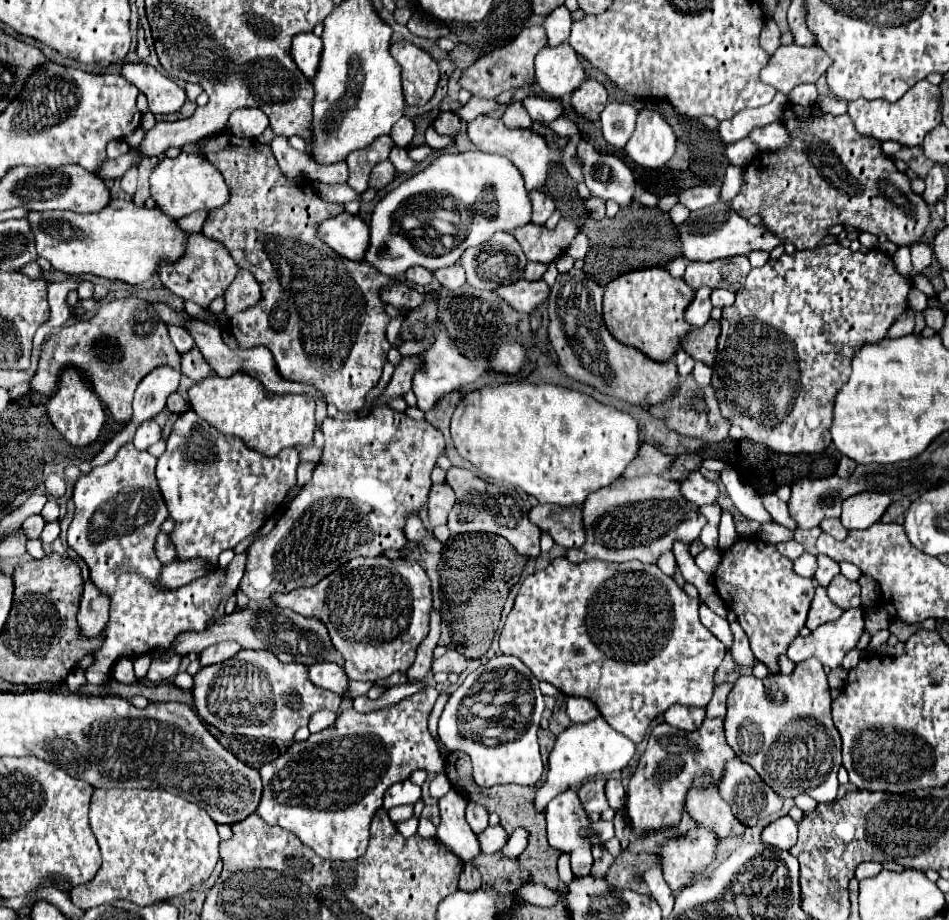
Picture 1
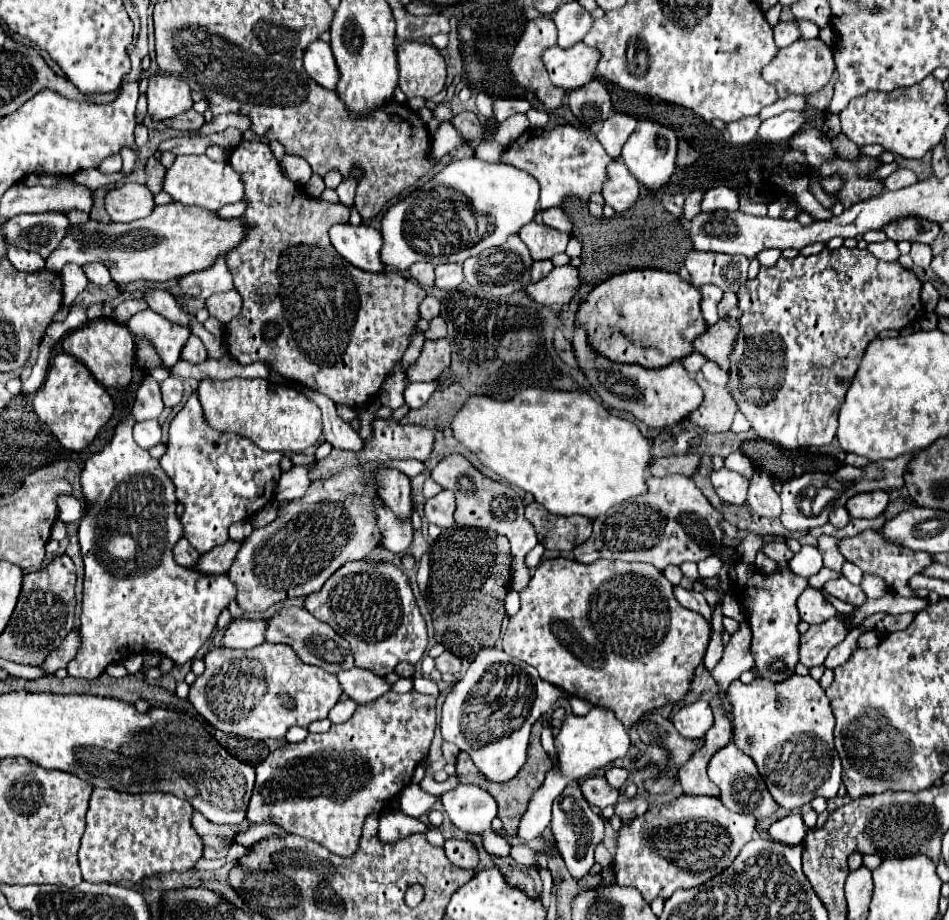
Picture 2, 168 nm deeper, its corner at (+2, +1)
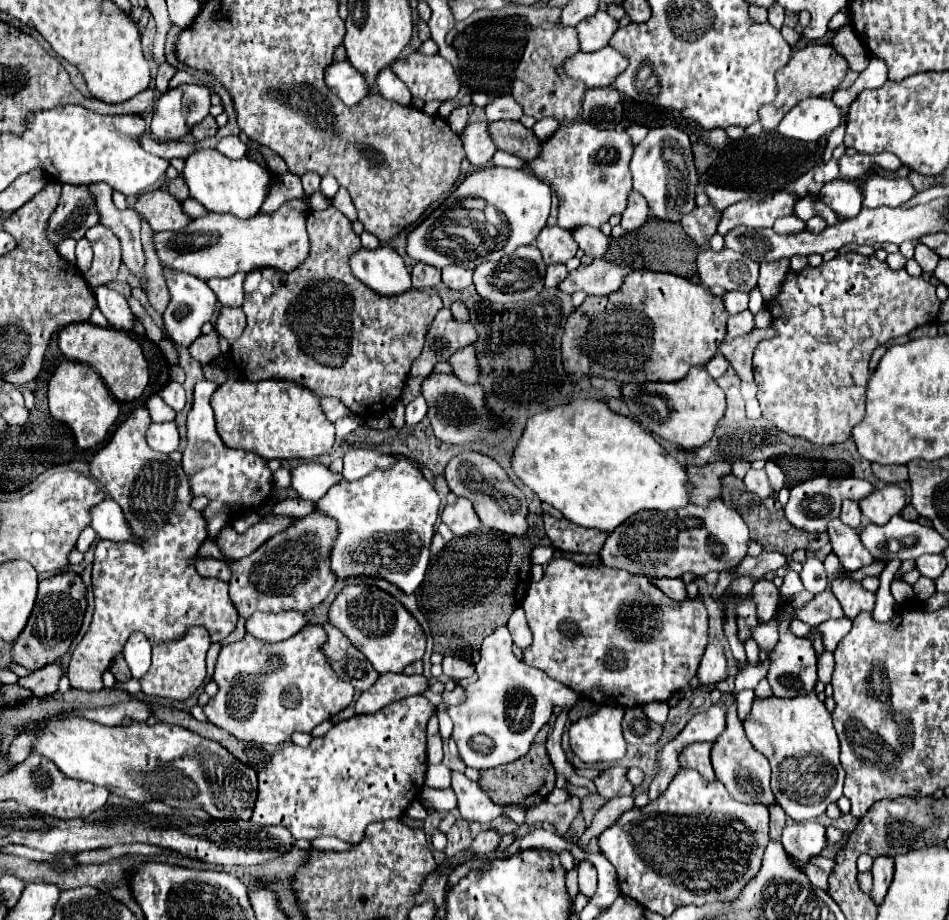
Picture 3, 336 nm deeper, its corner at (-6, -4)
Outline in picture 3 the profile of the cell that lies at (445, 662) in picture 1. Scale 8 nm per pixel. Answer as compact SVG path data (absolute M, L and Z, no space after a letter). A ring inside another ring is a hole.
M453 656L443 658L441 666L443 666L443 674L447 674L449 678L453 678L455 682L461 682L461 680L465 680L465 678L469 678L469 676L475 674L475 666L473 664L465 662L461 658L453 658Z

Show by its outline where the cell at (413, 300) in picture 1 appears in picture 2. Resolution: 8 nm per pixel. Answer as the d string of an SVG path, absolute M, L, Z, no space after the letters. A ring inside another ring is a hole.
M425 297L423 303L419 305L419 315L427 321L433 319L435 315L439 315L439 301L435 297Z

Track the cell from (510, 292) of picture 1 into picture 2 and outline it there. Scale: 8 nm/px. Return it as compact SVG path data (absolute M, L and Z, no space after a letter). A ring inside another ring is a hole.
M563 265L563 267L555 267L541 281L529 283L525 291L539 305L563 305L575 295L577 287L579 287L577 269L571 265Z

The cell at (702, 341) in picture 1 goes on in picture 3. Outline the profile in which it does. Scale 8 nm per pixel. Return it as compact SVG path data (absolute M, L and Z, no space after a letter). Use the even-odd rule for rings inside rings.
M755 328L747 336L725 340L719 346L719 354L723 354L731 362L733 370L737 372L737 376L743 382L753 382L753 362L751 362L753 352L755 352L755 348L757 348L759 342L769 340L771 336L775 336L775 330L773 328L767 328L767 330Z

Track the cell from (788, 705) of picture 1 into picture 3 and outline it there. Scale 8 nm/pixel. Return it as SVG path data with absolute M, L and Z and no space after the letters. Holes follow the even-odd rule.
M811 692L807 696L797 696L791 700L783 700L777 696L771 698L755 698L753 710L749 718L745 720L745 734L749 742L755 746L757 752L761 752L769 764L771 764L771 790L775 794L777 804L787 812L789 818L795 822L805 822L813 820L819 814L827 810L829 804L837 802L843 794L843 780L845 780L845 770L839 762L839 740L837 732L833 728L831 714L827 712L825 704L817 700L817 694Z

